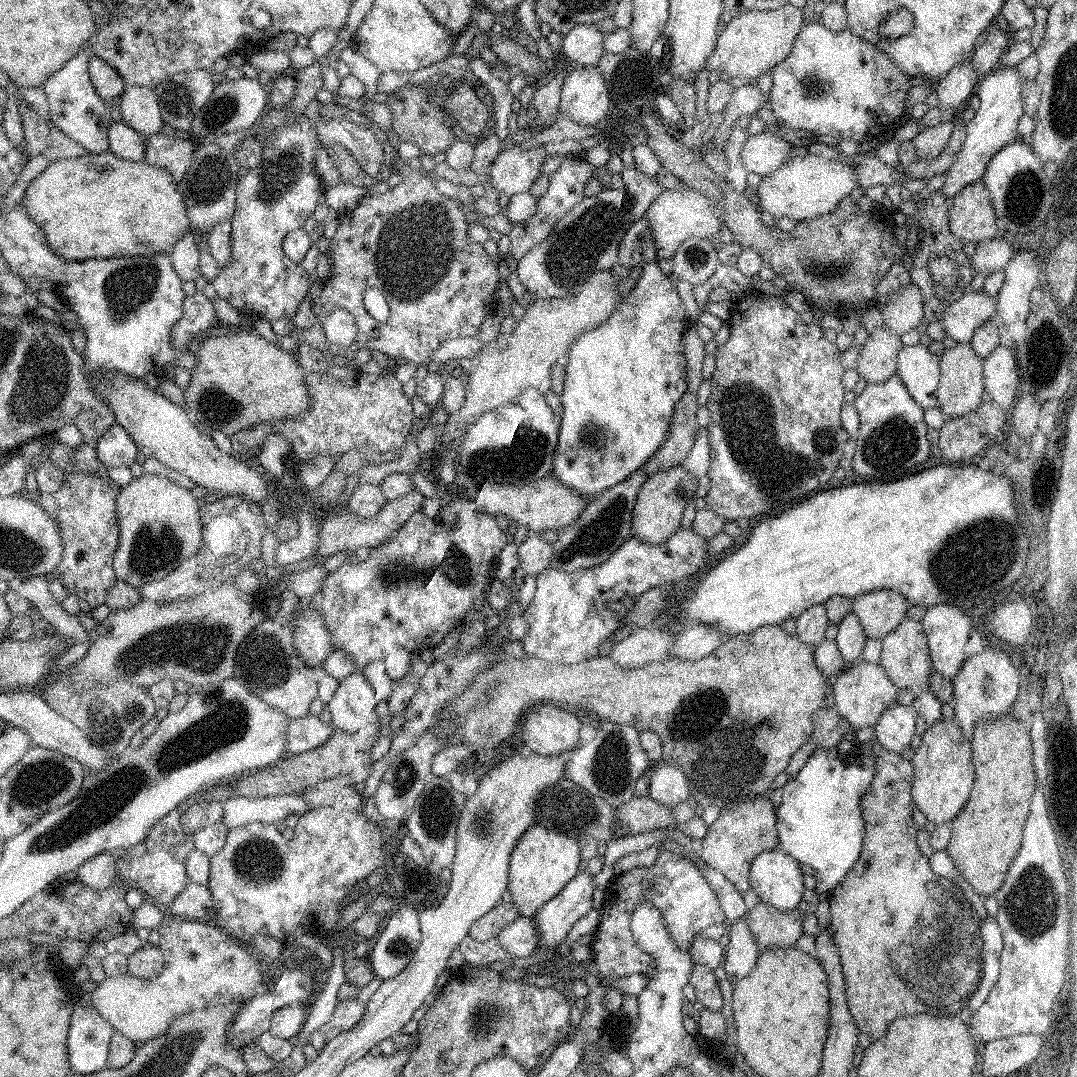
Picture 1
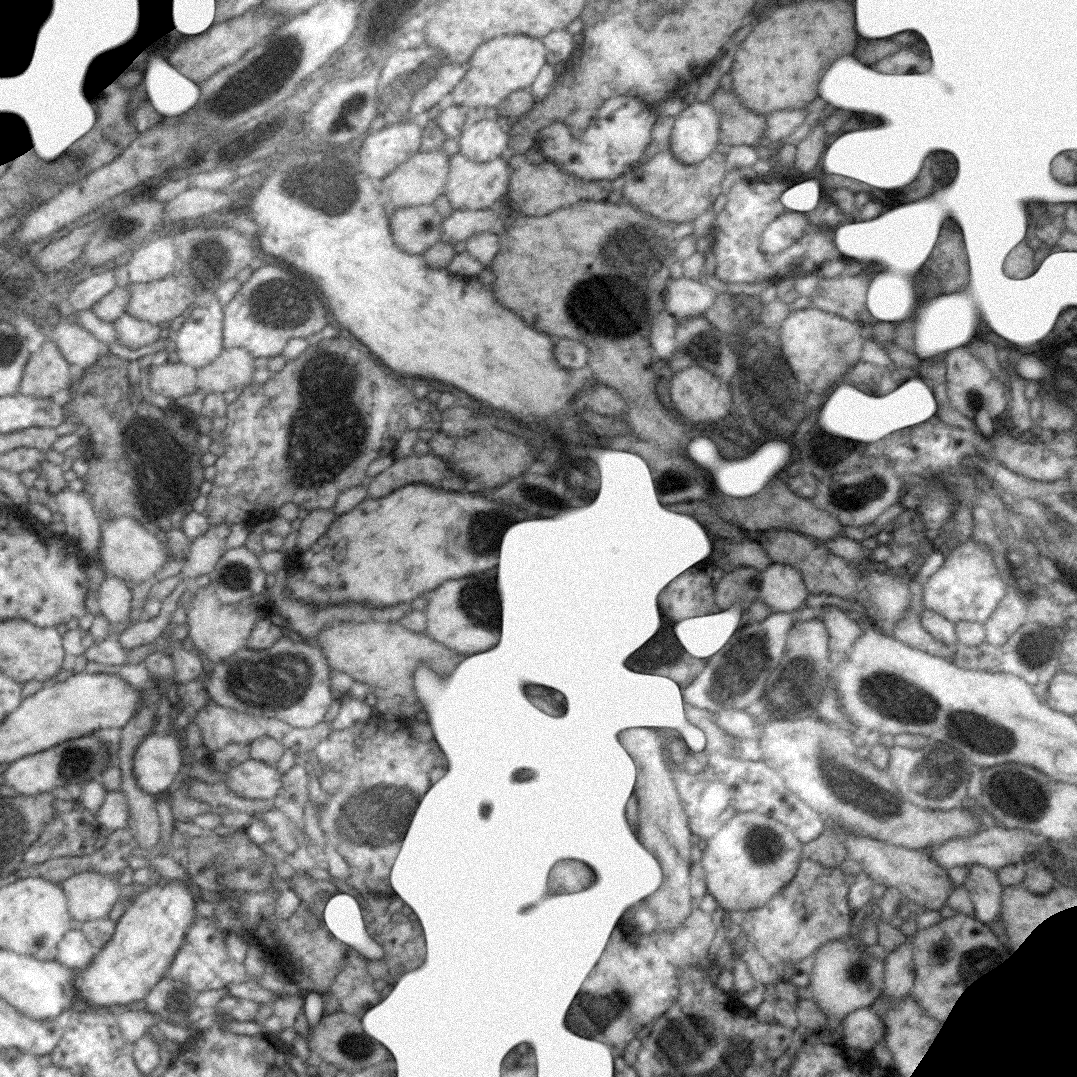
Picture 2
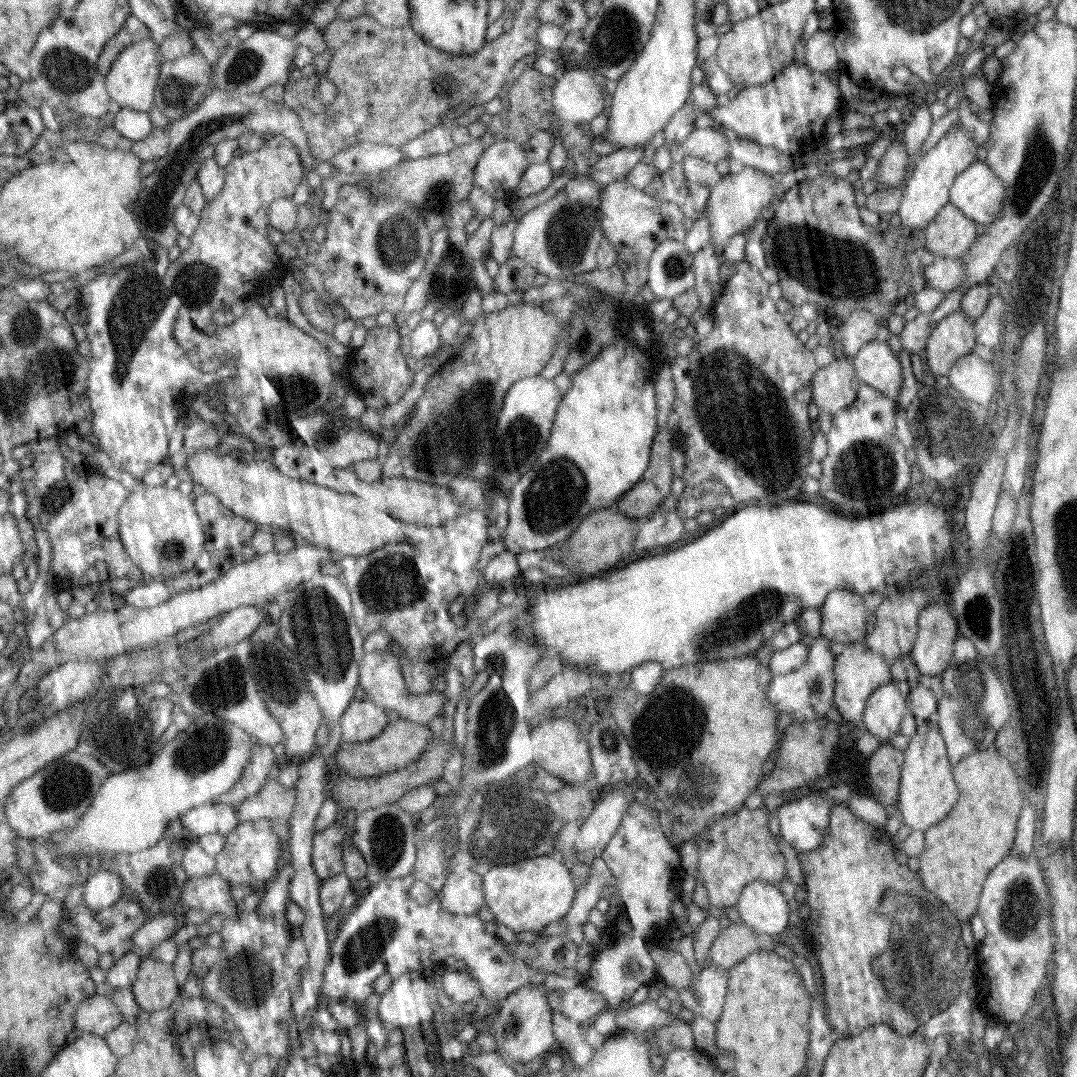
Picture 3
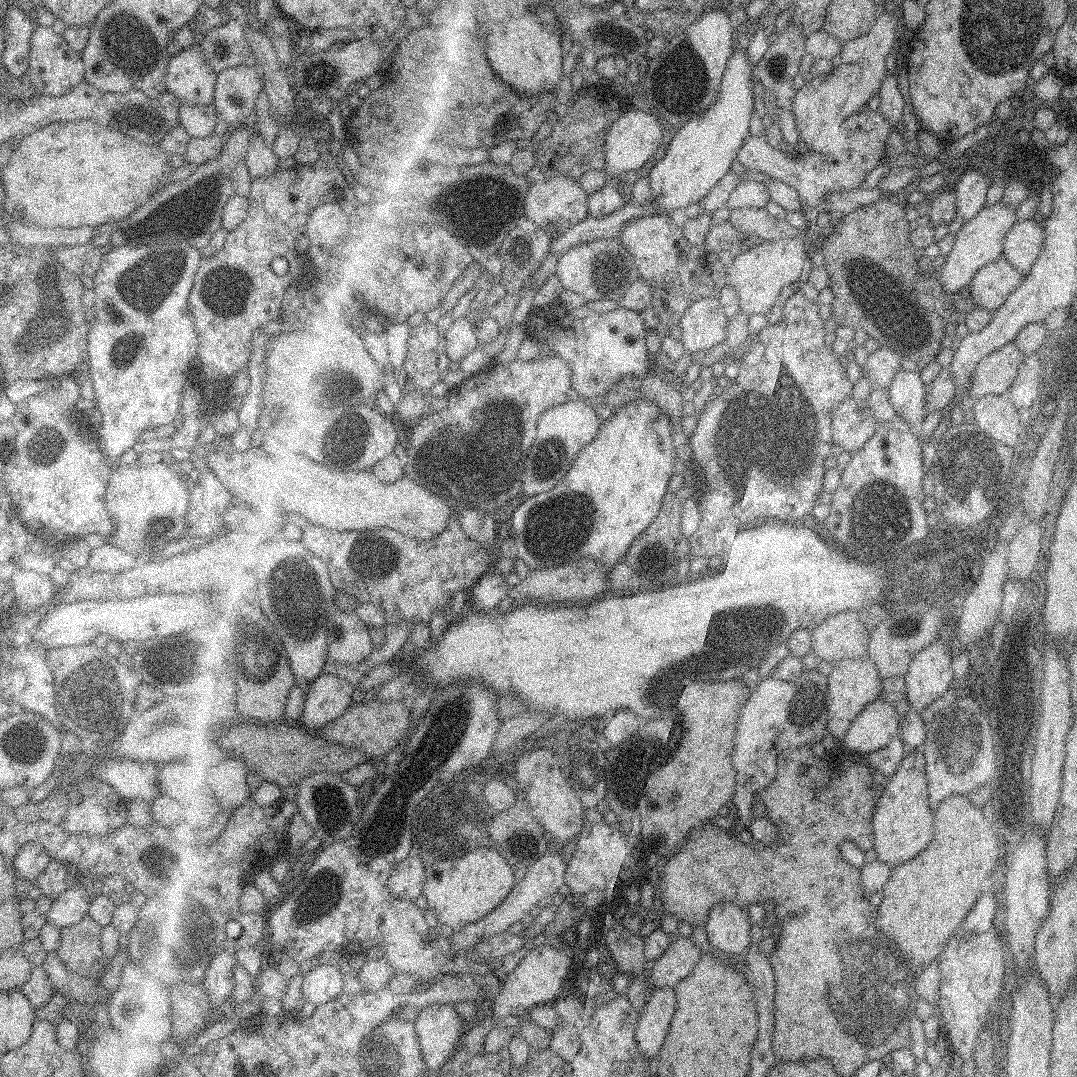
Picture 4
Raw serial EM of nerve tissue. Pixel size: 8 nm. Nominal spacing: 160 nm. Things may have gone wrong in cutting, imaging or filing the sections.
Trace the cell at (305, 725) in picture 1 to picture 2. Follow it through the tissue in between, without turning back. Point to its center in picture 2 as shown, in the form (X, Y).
(842, 631)

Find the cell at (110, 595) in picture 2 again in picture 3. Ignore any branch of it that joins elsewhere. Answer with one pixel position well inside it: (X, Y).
(710, 145)

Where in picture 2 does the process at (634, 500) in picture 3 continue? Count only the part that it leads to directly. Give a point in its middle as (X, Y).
(430, 469)

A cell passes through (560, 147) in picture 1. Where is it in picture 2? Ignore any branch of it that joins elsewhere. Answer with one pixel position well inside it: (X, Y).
(251, 778)

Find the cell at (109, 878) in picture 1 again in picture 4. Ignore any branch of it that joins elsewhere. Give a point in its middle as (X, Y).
(31, 863)

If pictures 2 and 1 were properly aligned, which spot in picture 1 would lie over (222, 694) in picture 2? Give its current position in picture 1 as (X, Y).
(596, 202)

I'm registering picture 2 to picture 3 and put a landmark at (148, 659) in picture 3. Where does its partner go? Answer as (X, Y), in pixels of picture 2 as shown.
(862, 796)

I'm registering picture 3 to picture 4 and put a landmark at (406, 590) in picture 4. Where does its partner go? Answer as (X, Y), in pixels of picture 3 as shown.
(424, 611)

